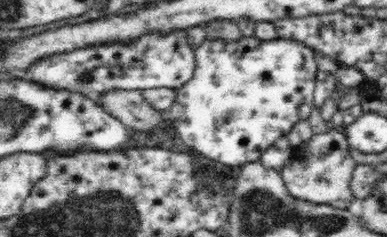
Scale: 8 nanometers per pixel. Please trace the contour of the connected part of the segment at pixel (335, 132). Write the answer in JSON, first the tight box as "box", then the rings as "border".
{"box":[281,126,357,209],"border":[[[331,126],[328,132],[313,134],[307,142],[294,150],[290,162],[281,170],[288,192],[295,197],[312,201],[313,203],[329,204],[339,209],[347,209],[348,206],[352,206],[356,202],[356,195],[352,191],[352,176],[354,176],[354,170],[357,167],[352,150],[344,129]]]}

